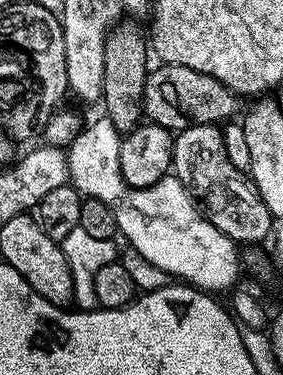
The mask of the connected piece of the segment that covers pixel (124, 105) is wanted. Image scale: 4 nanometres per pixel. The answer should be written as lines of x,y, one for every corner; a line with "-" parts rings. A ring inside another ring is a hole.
119,22
110,29
106,36
106,46
104,50
104,82
102,83
101,103
106,104
105,119
116,126
119,134
127,134
137,128
144,116
143,98
148,79
148,67
146,68
146,48
148,52
148,36
145,31
141,32
134,22

